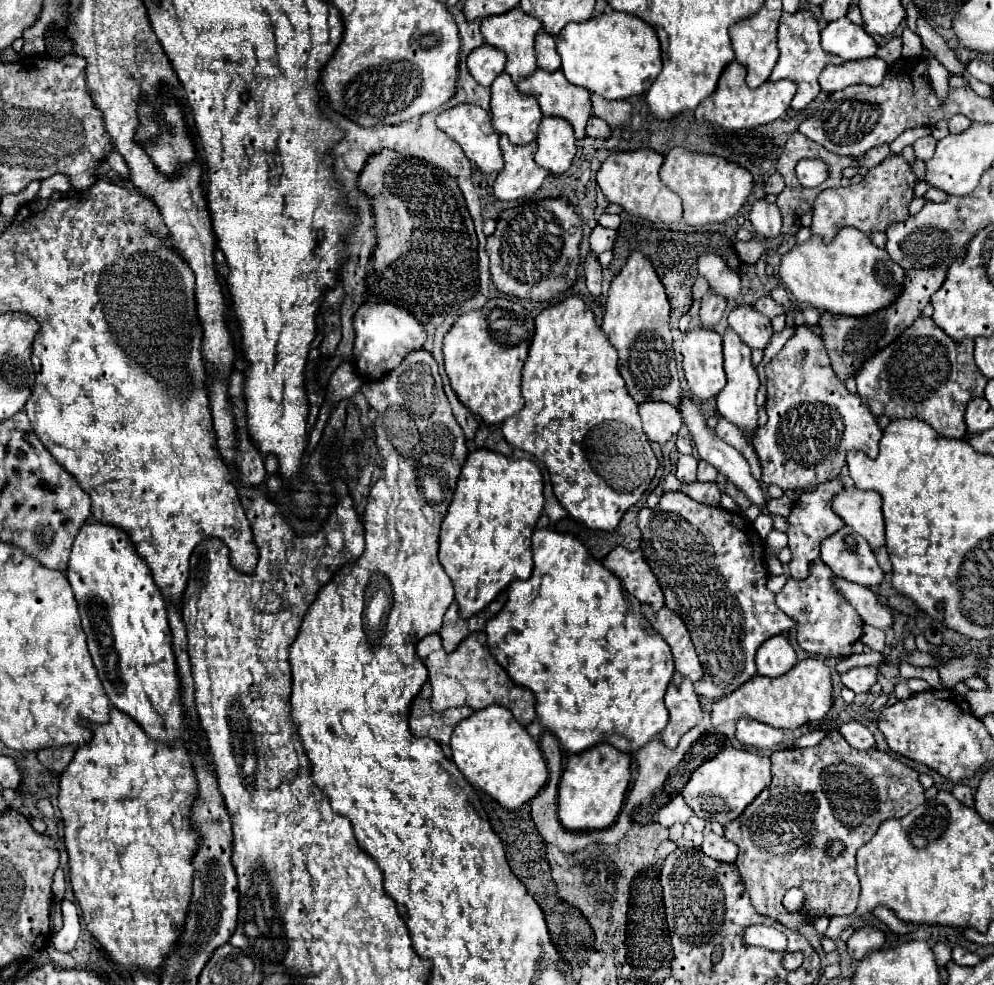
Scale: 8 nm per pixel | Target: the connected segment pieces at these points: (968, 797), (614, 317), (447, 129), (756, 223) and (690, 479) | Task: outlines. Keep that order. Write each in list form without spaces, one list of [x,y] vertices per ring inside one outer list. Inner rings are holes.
[[[957,784],[957,786],[953,788],[953,796],[955,796],[961,804],[965,804],[965,806],[973,806],[973,790],[971,790],[969,786]]]
[[[639,252],[629,256],[627,264],[611,282],[601,330],[619,352],[619,372],[629,396],[637,404],[657,400],[675,408],[681,406],[683,390],[677,376],[677,360],[669,328],[669,300],[651,262]]]
[[[459,104],[453,108],[447,108],[437,116],[437,126],[451,138],[455,140],[465,156],[479,166],[485,174],[495,174],[501,172],[503,168],[503,154],[499,150],[499,134],[491,126],[491,114],[485,112],[483,108],[477,108],[475,104]]]
[[[757,200],[751,206],[749,220],[755,228],[755,232],[765,240],[775,240],[781,236],[781,212],[777,204],[767,204],[765,200]]]
[[[679,456],[675,474],[683,484],[693,484],[697,480],[697,460],[693,456]]]

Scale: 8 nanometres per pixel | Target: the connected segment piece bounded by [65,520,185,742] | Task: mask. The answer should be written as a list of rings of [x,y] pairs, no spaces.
[[[87,520],[81,526],[81,532],[77,532],[75,536],[65,574],[75,592],[79,616],[83,622],[83,630],[87,634],[89,652],[99,672],[99,680],[103,682],[103,688],[109,696],[109,702],[121,712],[133,716],[133,720],[137,720],[153,740],[165,742],[175,740],[177,736],[181,738],[185,734],[185,716],[179,704],[179,678],[171,648],[171,630],[167,622],[165,600],[157,584],[153,584],[149,566],[145,564],[145,560],[141,560],[141,556],[137,556],[137,550],[133,548],[129,534],[121,532],[121,528],[111,524]]]

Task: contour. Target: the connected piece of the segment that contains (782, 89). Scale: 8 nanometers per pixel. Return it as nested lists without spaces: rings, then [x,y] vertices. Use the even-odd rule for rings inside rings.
[[[731,62],[725,72],[719,78],[719,84],[715,88],[715,92],[703,100],[695,112],[695,120],[697,122],[709,122],[709,124],[717,124],[721,128],[725,128],[727,132],[735,132],[735,130],[745,130],[745,128],[757,128],[763,124],[769,124],[777,118],[781,118],[787,108],[791,98],[795,96],[797,86],[789,80],[781,80],[781,82],[765,82],[759,88],[751,90],[745,84],[745,66]]]

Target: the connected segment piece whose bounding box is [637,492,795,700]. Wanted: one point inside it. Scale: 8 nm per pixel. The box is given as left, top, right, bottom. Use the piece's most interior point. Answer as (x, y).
(710, 563)

